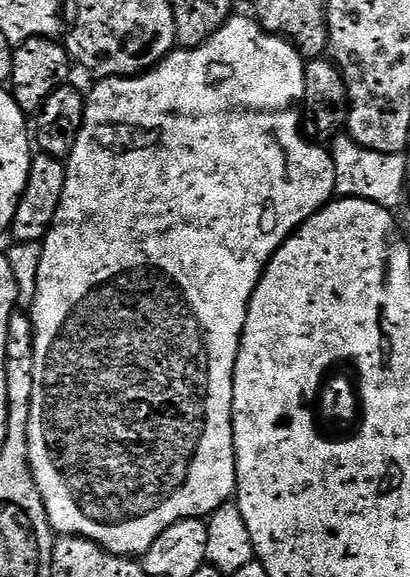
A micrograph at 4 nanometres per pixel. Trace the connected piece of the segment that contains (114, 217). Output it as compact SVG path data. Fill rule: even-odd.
M233 16L205 44L195 50L176 48L153 70L134 78L104 78L96 81L91 94L86 95L83 109L83 127L77 136L77 144L73 152L65 160L67 175L65 176L65 192L61 192L61 204L57 208L57 216L53 220L51 230L43 239L41 252L41 268L37 268L37 292L35 305L30 311L31 321L35 324L35 359L33 360L33 404L29 416L29 460L31 471L35 477L37 488L41 492L41 500L45 504L45 512L51 521L51 529L59 536L74 536L88 538L98 546L104 546L111 554L124 556L142 556L147 549L173 524L190 518L206 519L215 510L232 501L235 492L235 445L233 444L233 384L235 383L235 365L239 355L239 345L243 339L243 329L247 313L251 307L251 297L261 280L267 264L270 262L284 242L309 221L318 210L322 210L328 202L336 197L335 169L331 159L330 149L307 141L301 125L301 107L305 92L304 58L296 50L293 43L278 34L264 30L254 17L239 18Z

